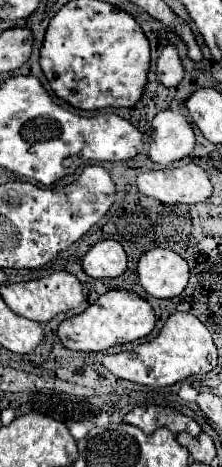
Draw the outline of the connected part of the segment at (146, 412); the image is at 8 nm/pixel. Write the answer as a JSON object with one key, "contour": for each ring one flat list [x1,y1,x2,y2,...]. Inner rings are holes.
{"contour":[[163,406,133,408,131,412,125,414,123,422,141,428,145,434,153,434,161,426,169,428,173,434,179,434,179,432,187,432,191,436,201,434,201,428,193,418,187,418,181,412,177,412,173,408,163,408]]}

